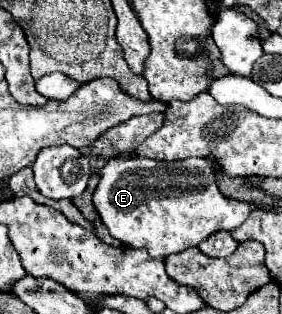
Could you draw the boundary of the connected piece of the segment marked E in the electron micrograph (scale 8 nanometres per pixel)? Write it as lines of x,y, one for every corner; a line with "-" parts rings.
114,157
110,159
100,173
100,183
94,191
94,207
108,227
114,239
130,247
146,247
152,257
168,257
190,247
198,247
206,237
224,229
234,231
244,223
250,211
256,209
254,203
228,199
220,193
216,185
216,169
210,159
184,159
180,163
164,163
142,157

